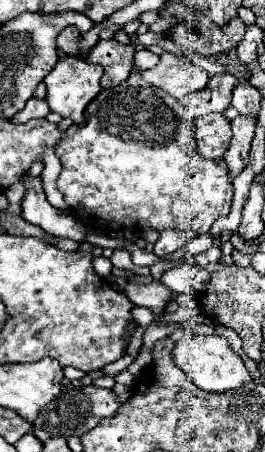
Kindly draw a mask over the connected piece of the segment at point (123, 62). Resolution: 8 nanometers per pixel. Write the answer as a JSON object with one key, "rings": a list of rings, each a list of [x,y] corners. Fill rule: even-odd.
{"rings":[[[99,40],[85,56],[87,62],[103,66],[103,88],[115,88],[117,84],[125,82],[133,72],[137,72],[133,58],[135,48],[131,44],[121,44],[117,40]]]}

